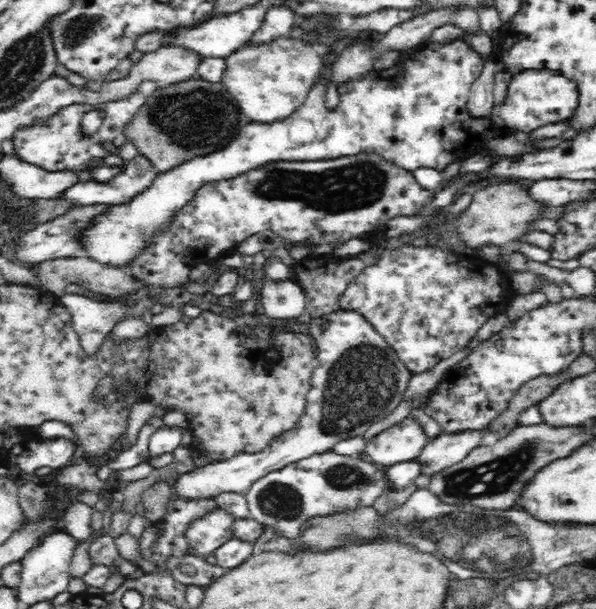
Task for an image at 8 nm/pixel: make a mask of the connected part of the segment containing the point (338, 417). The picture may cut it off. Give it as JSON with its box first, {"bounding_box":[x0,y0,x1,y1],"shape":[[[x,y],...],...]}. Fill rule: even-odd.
{"bounding_box":[172,310,411,499],"shape":[[[334,310],[326,313],[310,324],[310,336],[316,341],[318,348],[318,366],[311,378],[311,389],[307,396],[304,414],[291,431],[277,436],[268,447],[257,453],[241,452],[224,461],[213,461],[204,466],[196,466],[188,474],[177,474],[176,486],[172,488],[172,499],[199,499],[218,496],[220,492],[238,492],[244,494],[252,483],[266,473],[284,468],[287,464],[296,462],[322,452],[332,450],[333,446],[346,438],[361,437],[374,422],[382,420],[394,410],[407,390],[411,379],[410,372],[385,339],[377,332],[375,326],[366,320],[357,310]]]}

